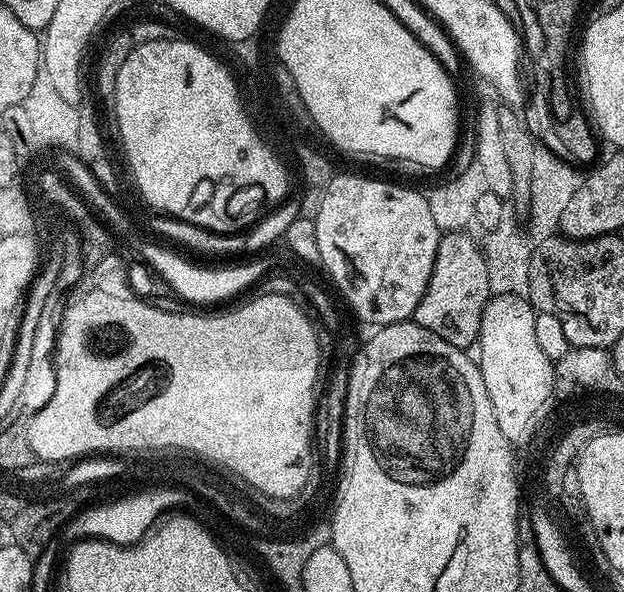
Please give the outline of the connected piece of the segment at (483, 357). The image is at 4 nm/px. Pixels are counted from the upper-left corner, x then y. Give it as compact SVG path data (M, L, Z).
M493 294L482 313L480 322L480 338L478 348L478 366L482 373L482 381L486 385L486 393L490 397L490 405L494 405L494 418L498 421L498 429L502 429L502 437L509 439L515 434L524 433L534 421L534 412L542 409L548 400L553 398L554 360L542 353L534 334L534 321L537 310L528 302L523 294Z

